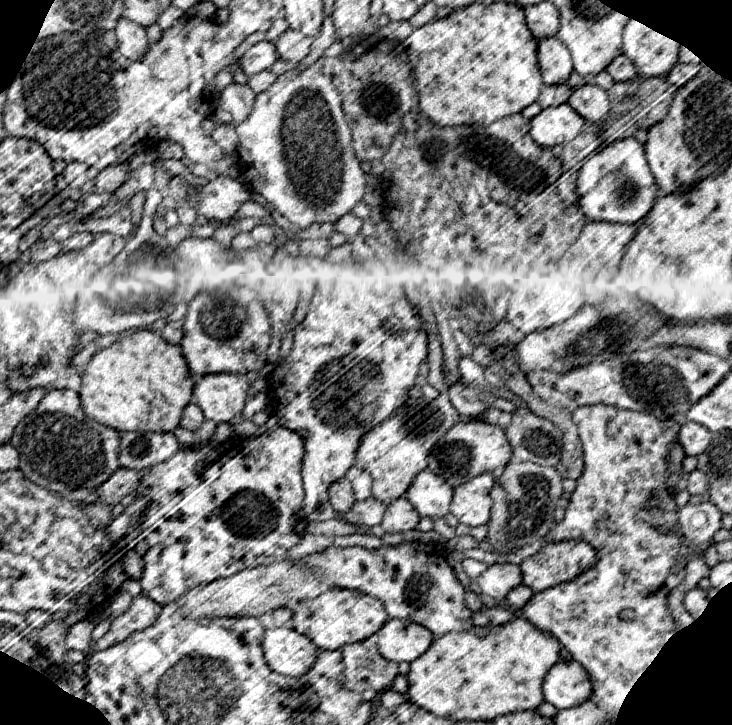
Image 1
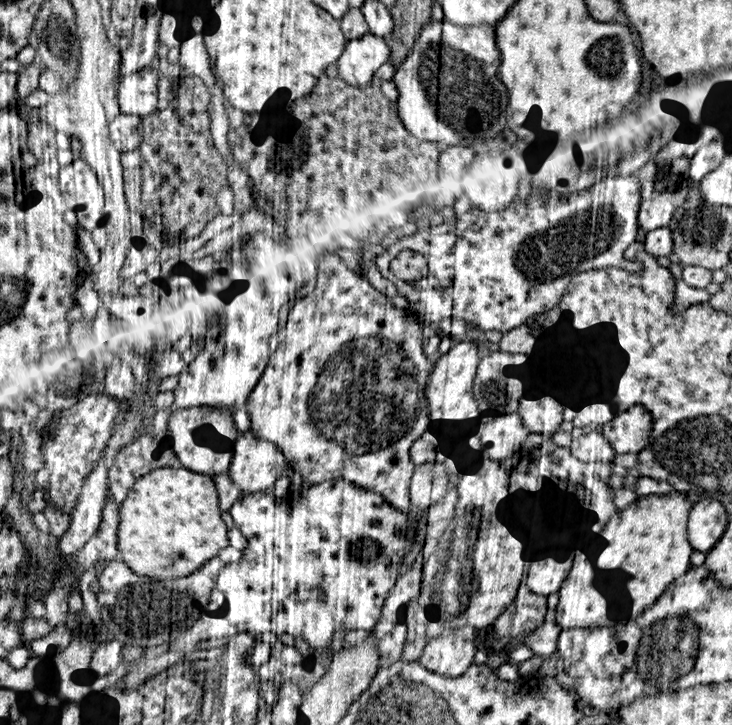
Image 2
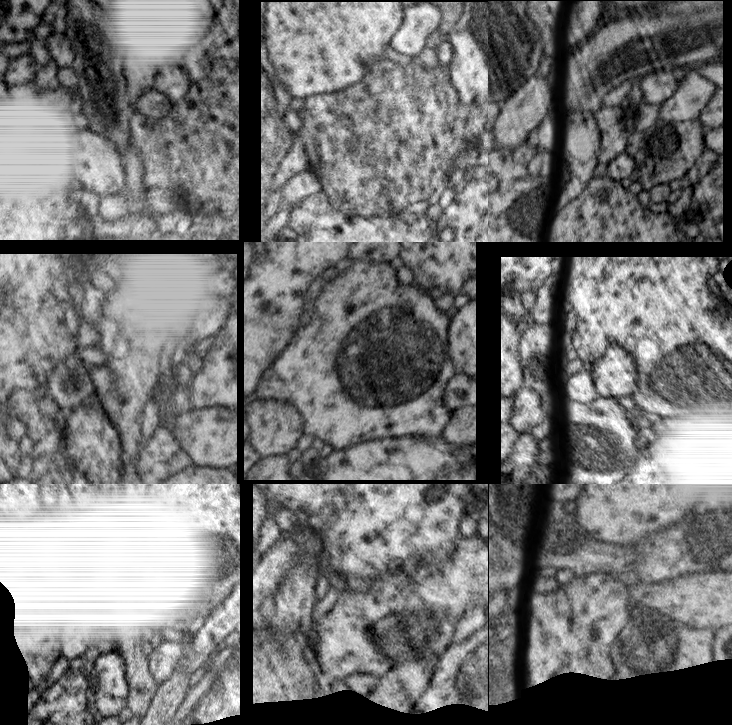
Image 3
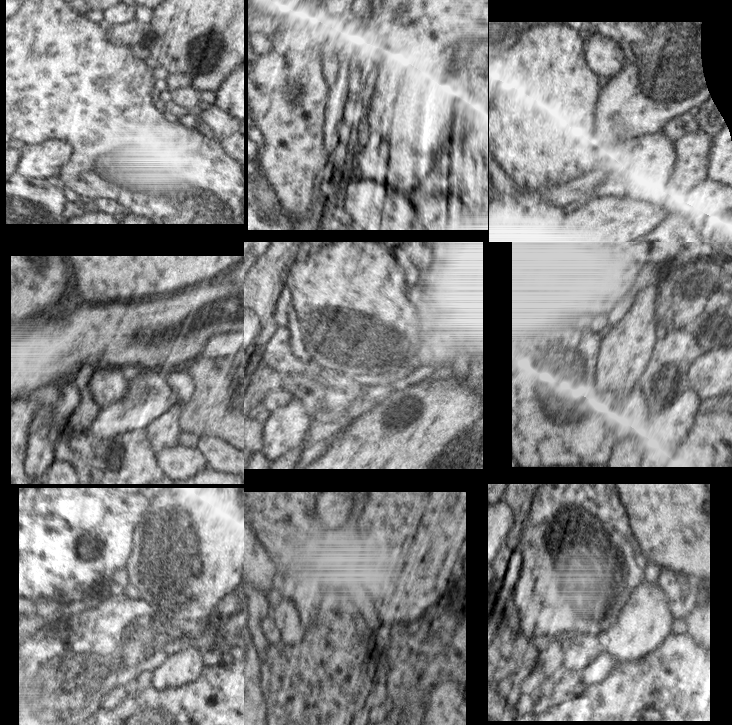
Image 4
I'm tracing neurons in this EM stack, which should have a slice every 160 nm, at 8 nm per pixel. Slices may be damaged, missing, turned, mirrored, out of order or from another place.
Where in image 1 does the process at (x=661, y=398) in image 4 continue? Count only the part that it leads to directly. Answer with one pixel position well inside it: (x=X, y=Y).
(x=475, y=448)

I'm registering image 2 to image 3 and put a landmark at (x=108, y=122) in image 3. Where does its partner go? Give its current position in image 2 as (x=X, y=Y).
(x=81, y=151)

